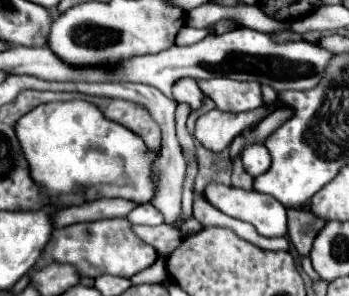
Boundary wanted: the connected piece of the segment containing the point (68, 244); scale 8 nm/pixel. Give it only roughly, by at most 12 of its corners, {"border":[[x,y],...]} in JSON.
{"border":[[126,217],[56,229],[44,253],[130,279],[158,259]]}

